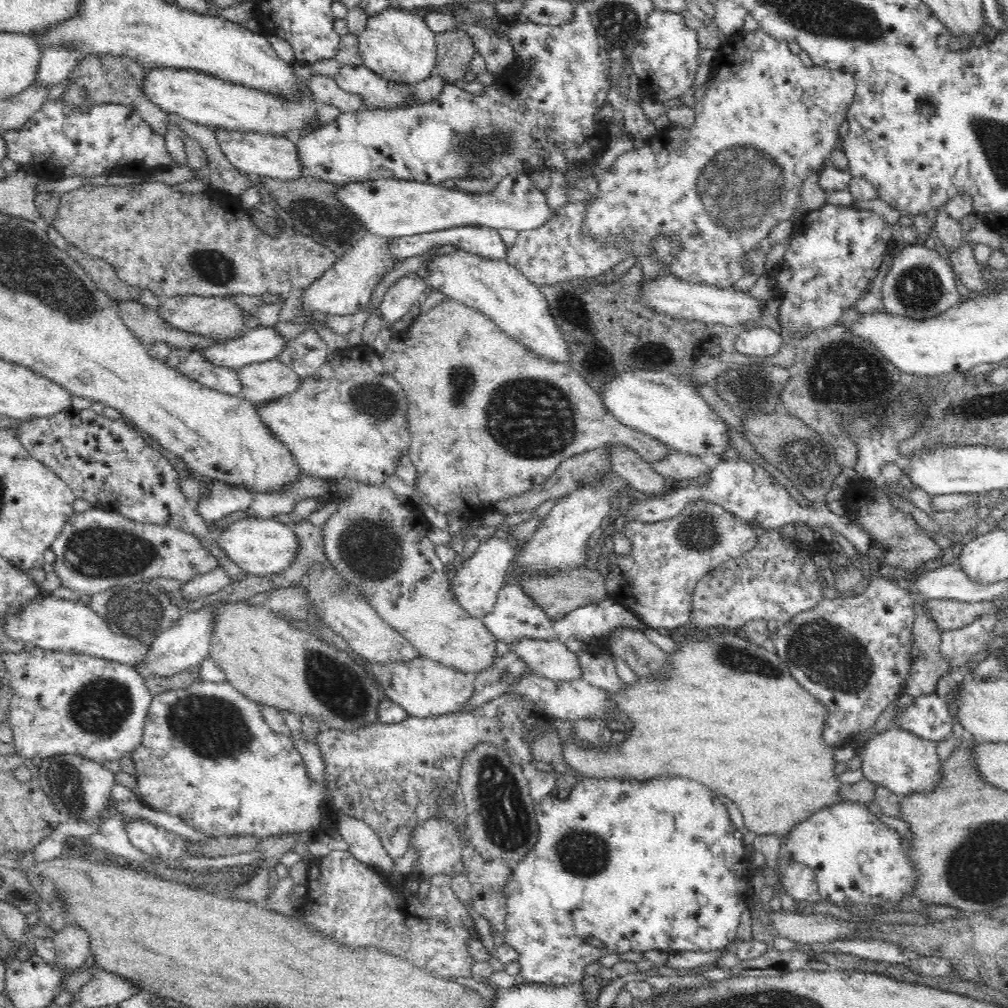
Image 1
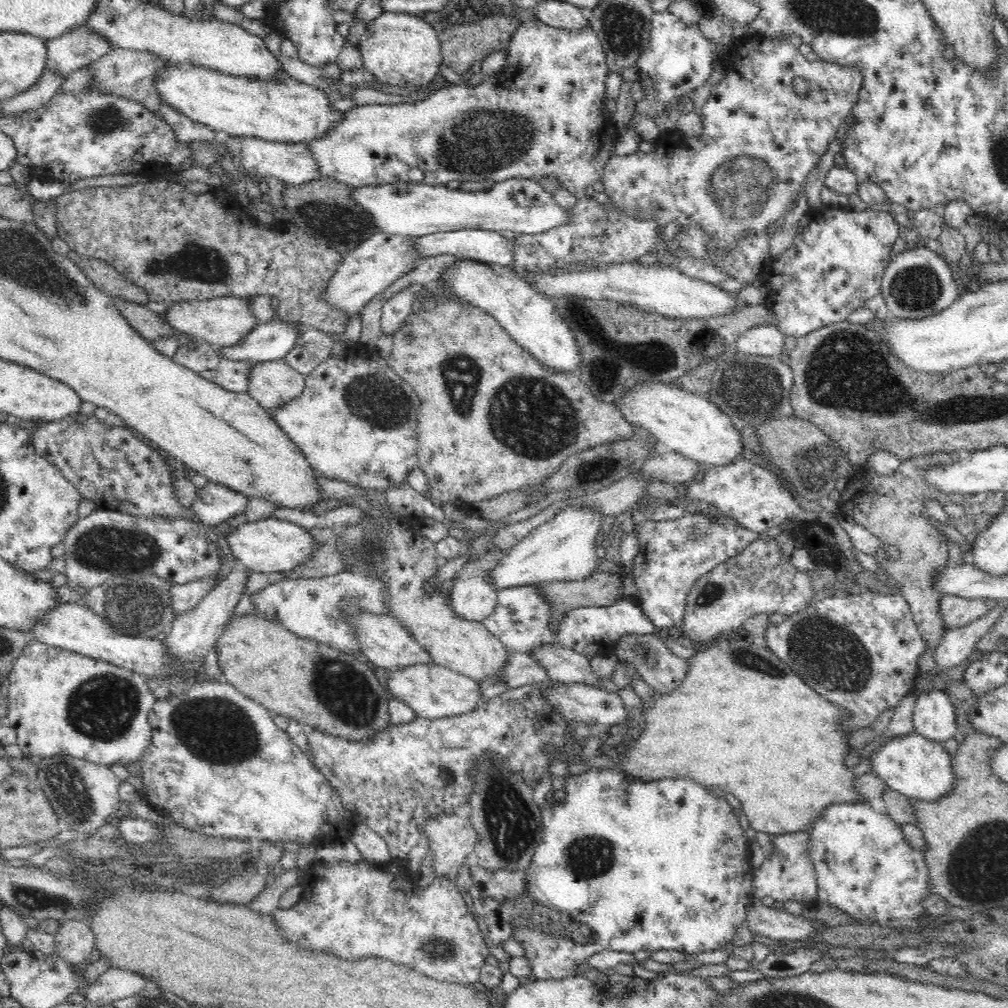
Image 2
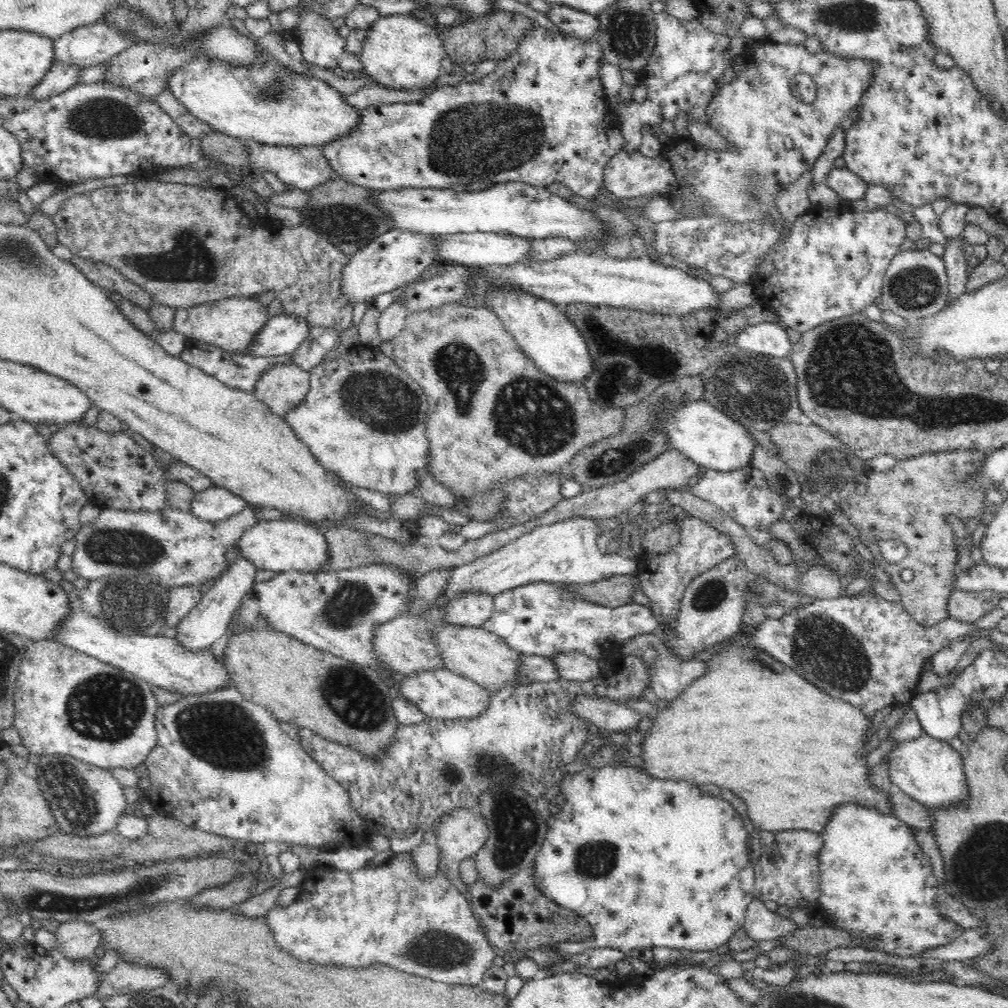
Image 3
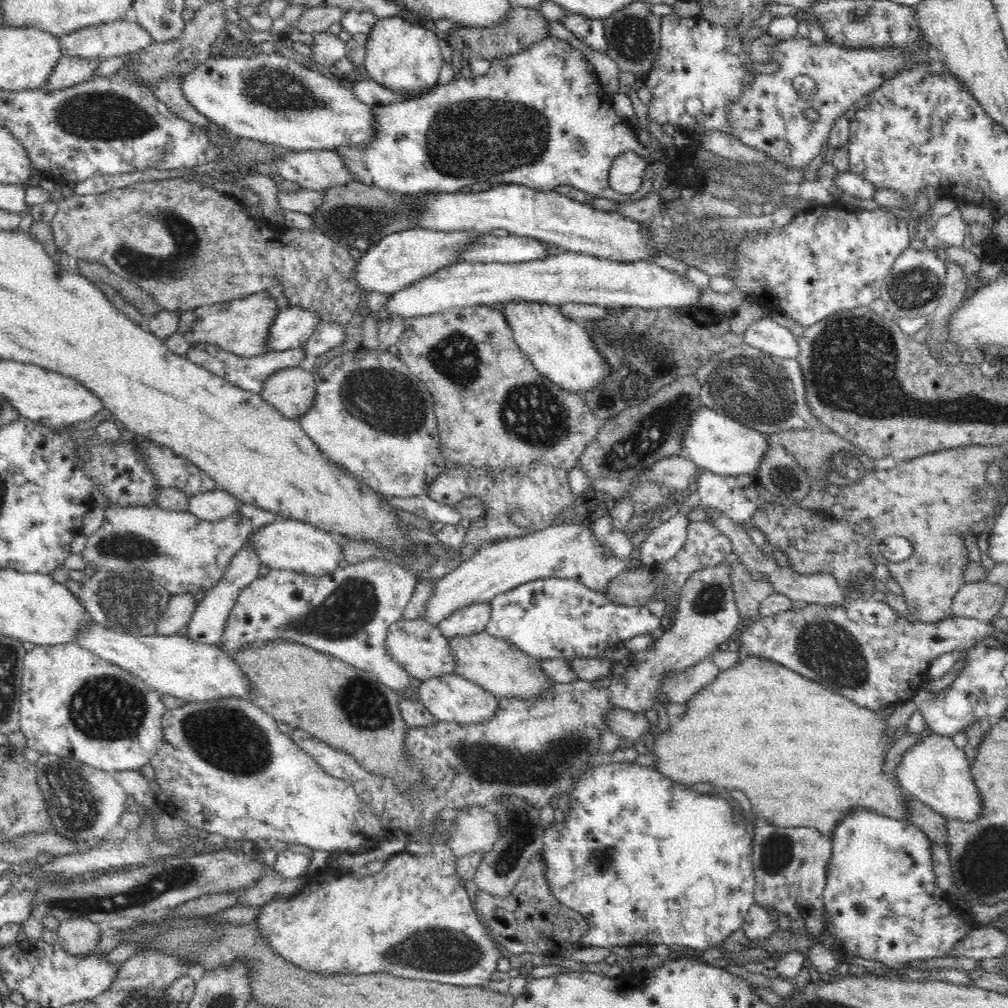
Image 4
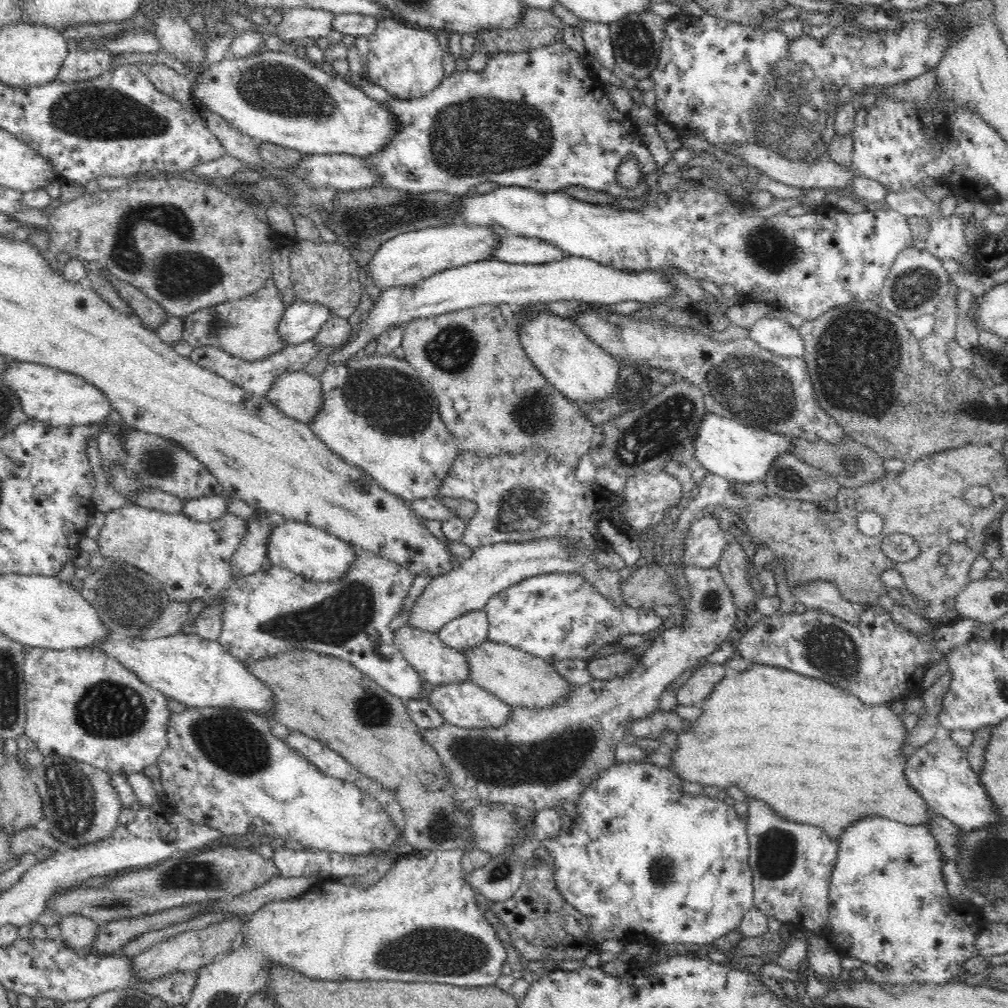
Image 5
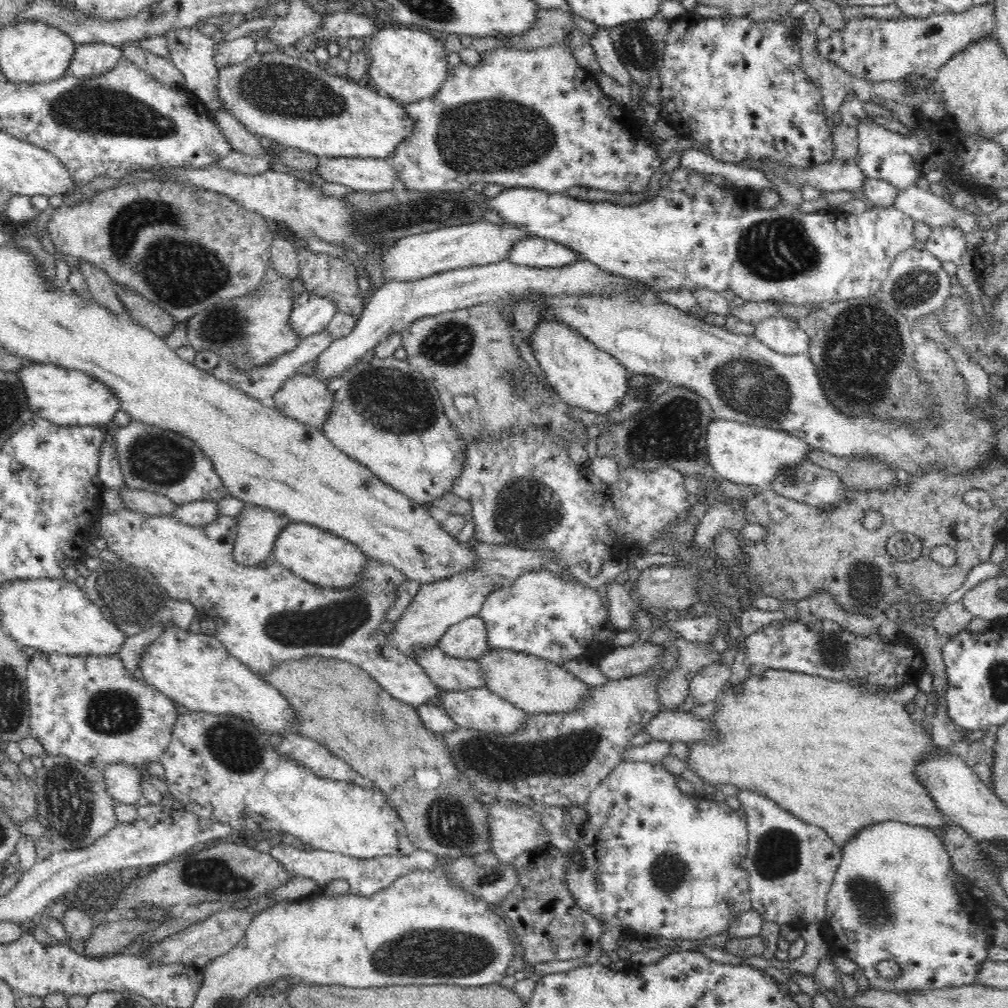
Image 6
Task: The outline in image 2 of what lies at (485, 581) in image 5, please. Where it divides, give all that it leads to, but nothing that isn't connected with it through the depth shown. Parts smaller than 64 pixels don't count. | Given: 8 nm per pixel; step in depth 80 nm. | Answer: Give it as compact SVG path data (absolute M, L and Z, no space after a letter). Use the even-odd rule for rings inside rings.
M568 506L556 514L554 520L534 528L528 536L504 552L498 566L490 572L492 585L498 588L512 588L538 584L541 582L582 580L593 575L593 572L621 575L625 566L621 562L604 560L600 564L594 552L594 542L601 529L603 515L594 508Z

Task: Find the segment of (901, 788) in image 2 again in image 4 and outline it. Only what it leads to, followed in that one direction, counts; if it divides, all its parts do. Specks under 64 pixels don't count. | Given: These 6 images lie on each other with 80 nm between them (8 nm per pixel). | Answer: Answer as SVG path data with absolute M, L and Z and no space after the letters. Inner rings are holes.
M932 734L918 741L904 753L894 775L903 790L944 818L973 821L982 812L969 758L965 755L965 749L956 747L950 736Z

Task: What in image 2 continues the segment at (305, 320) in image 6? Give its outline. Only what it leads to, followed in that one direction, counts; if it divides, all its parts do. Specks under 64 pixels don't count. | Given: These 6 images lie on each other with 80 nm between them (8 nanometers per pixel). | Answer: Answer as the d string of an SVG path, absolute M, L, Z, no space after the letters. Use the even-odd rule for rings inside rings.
M283 319L259 322L241 341L229 347L219 347L219 353L228 360L248 362L282 359L295 345L302 329L302 326L284 322Z

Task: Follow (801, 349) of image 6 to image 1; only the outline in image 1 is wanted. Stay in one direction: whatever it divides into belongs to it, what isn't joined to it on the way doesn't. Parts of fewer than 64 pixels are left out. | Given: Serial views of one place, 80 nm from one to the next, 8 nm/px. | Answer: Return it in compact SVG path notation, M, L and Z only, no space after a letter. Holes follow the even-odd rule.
M752 327L742 331L735 340L735 349L753 359L776 354L782 343L782 335L768 327Z

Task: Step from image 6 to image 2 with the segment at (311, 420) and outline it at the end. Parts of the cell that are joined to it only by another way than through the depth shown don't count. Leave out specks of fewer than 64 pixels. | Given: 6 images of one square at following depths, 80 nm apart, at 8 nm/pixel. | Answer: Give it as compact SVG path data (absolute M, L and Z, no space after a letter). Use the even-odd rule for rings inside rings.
M282 358L256 363L250 370L247 394L270 413L300 396L306 376L298 373Z

